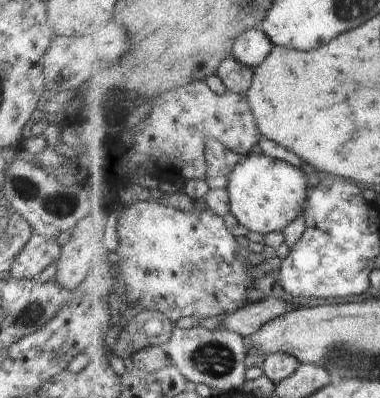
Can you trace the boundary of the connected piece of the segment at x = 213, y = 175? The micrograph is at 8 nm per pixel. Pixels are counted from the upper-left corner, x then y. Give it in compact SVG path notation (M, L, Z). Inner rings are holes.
M215 138L208 139L205 156L209 163L207 183L211 185L211 189L228 189L231 173L239 167L245 156L229 149L221 140Z

